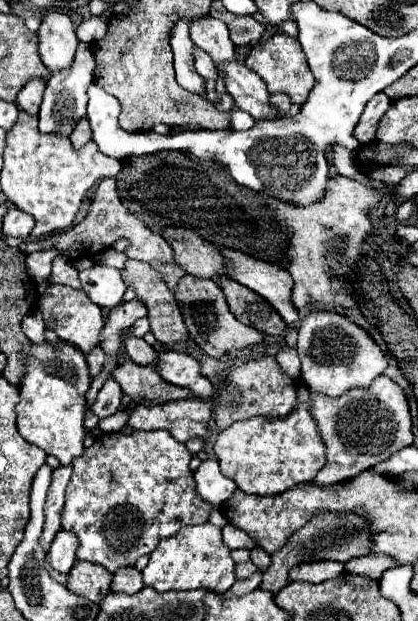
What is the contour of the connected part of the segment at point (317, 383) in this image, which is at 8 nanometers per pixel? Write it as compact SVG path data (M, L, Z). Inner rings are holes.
M313 309L301 319L297 351L301 359L301 377L309 391L329 397L339 397L351 387L369 387L387 367L387 357L373 337L347 315L335 311Z

